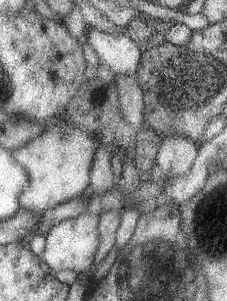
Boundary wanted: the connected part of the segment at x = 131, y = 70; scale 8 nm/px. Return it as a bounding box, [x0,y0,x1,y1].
[84,29,143,77]

